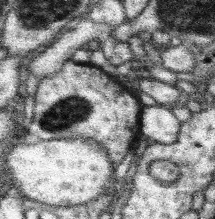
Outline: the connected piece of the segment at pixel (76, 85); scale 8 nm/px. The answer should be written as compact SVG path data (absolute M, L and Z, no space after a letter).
M67 60L62 68L52 76L46 76L40 79L35 94L33 125L28 131L39 136L42 141L56 139L91 139L105 148L106 154L109 154L110 162L116 162L118 165L132 148L136 136L138 136L138 116L140 116L140 102L128 94L128 88L124 90L124 84L114 82L108 73L104 74L100 68L90 63L74 64L74 61Z

